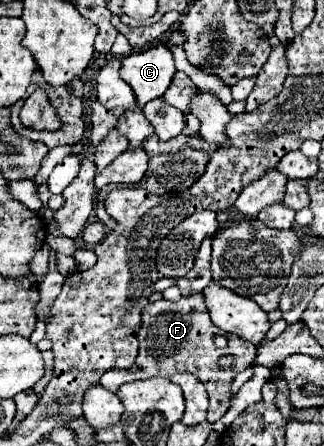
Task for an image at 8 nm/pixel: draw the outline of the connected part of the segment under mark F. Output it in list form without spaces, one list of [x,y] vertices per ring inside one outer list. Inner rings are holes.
[[[194,292],[190,296],[182,296],[178,302],[168,302],[168,300],[158,300],[148,304],[142,310],[142,328],[138,332],[138,340],[140,340],[140,354],[136,358],[136,364],[128,370],[110,370],[100,378],[100,384],[110,390],[110,392],[118,392],[118,388],[126,382],[134,382],[134,380],[144,380],[144,378],[152,378],[152,376],[164,376],[170,378],[176,372],[190,372],[194,374],[208,390],[208,396],[212,398],[212,406],[208,408],[208,422],[218,422],[228,406],[230,406],[230,384],[234,380],[234,376],[242,370],[246,370],[248,366],[252,366],[254,358],[256,358],[256,346],[244,342],[242,338],[230,334],[226,336],[226,332],[222,332],[218,326],[212,324],[210,320],[210,310],[206,308],[204,296],[202,292]],[[224,336],[226,338],[226,346],[218,348],[214,338]],[[222,356],[232,356],[234,364],[230,370],[222,370],[218,366],[218,360]]]

